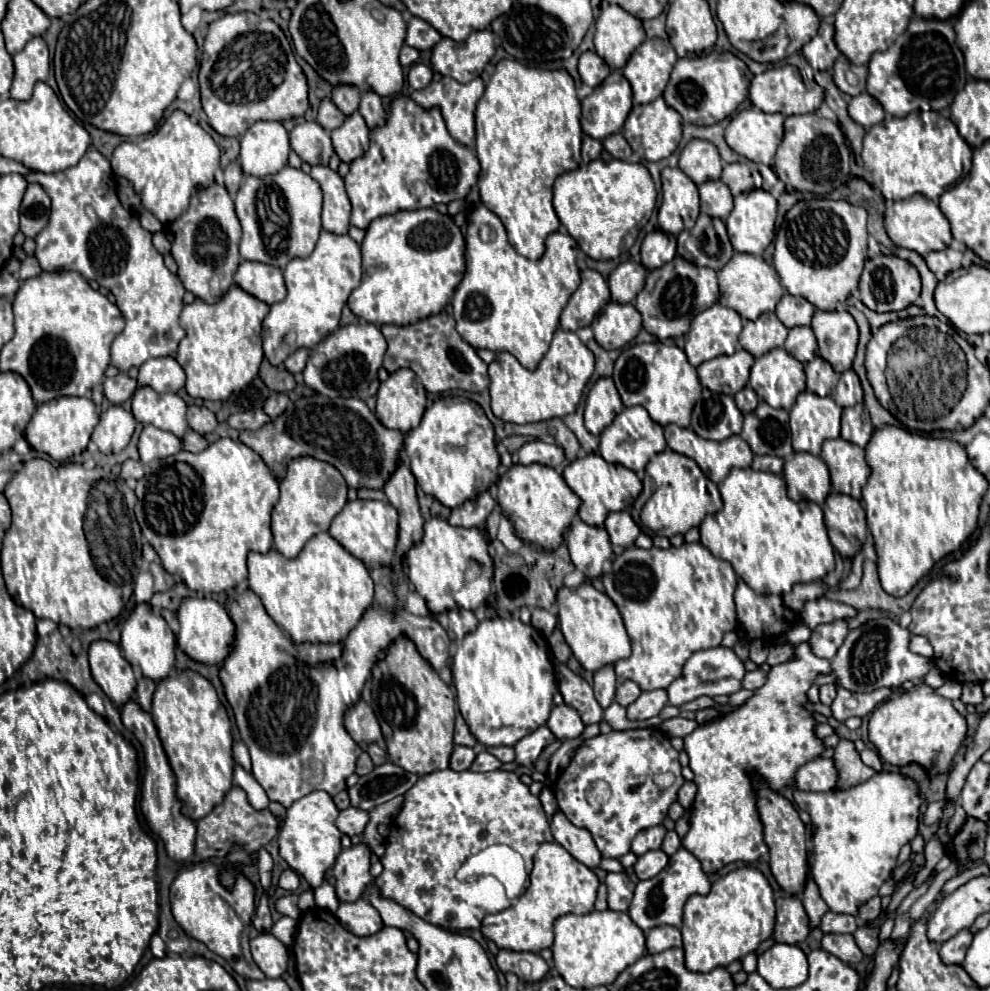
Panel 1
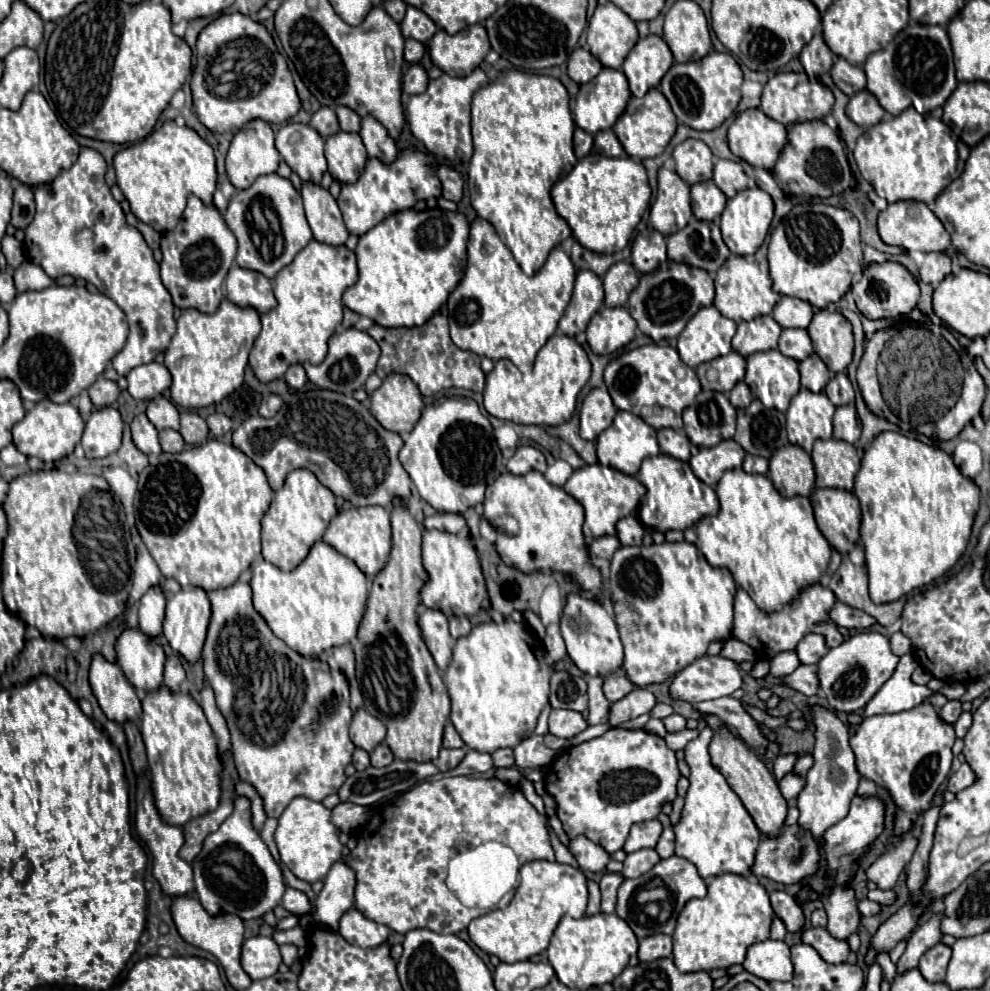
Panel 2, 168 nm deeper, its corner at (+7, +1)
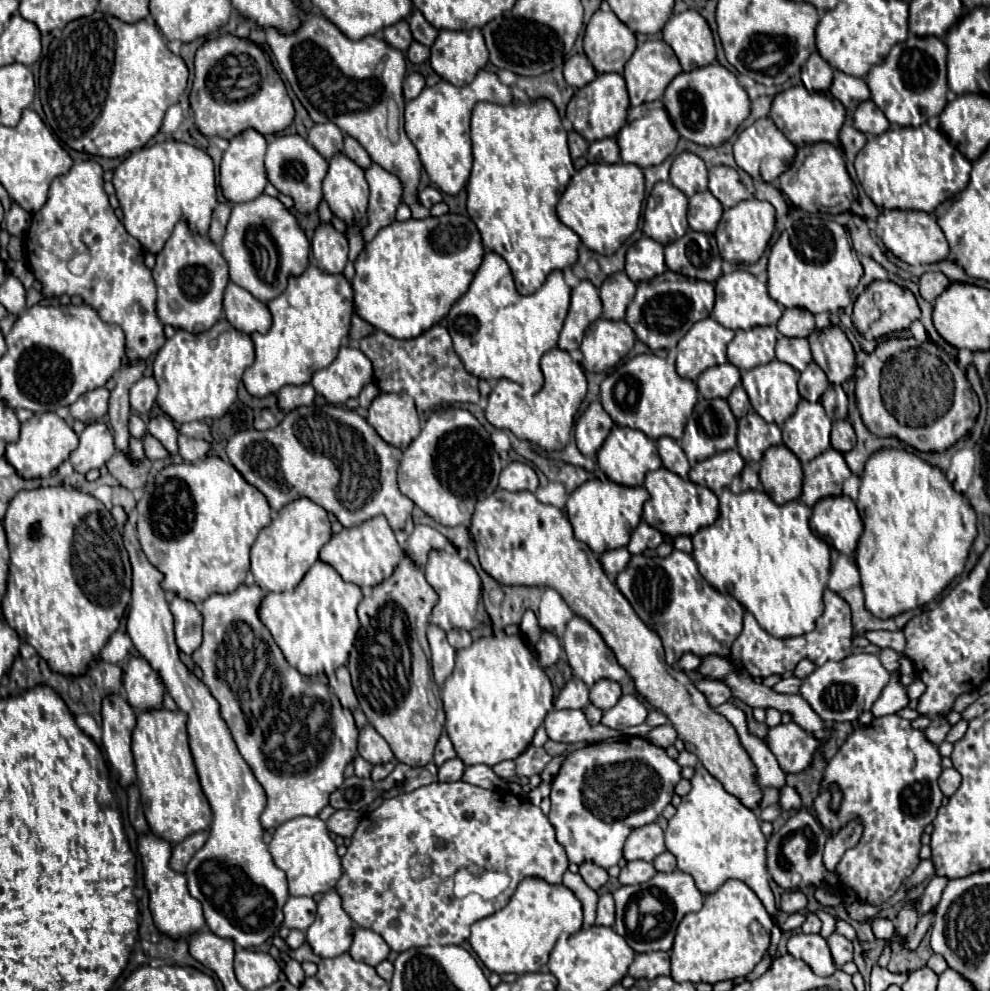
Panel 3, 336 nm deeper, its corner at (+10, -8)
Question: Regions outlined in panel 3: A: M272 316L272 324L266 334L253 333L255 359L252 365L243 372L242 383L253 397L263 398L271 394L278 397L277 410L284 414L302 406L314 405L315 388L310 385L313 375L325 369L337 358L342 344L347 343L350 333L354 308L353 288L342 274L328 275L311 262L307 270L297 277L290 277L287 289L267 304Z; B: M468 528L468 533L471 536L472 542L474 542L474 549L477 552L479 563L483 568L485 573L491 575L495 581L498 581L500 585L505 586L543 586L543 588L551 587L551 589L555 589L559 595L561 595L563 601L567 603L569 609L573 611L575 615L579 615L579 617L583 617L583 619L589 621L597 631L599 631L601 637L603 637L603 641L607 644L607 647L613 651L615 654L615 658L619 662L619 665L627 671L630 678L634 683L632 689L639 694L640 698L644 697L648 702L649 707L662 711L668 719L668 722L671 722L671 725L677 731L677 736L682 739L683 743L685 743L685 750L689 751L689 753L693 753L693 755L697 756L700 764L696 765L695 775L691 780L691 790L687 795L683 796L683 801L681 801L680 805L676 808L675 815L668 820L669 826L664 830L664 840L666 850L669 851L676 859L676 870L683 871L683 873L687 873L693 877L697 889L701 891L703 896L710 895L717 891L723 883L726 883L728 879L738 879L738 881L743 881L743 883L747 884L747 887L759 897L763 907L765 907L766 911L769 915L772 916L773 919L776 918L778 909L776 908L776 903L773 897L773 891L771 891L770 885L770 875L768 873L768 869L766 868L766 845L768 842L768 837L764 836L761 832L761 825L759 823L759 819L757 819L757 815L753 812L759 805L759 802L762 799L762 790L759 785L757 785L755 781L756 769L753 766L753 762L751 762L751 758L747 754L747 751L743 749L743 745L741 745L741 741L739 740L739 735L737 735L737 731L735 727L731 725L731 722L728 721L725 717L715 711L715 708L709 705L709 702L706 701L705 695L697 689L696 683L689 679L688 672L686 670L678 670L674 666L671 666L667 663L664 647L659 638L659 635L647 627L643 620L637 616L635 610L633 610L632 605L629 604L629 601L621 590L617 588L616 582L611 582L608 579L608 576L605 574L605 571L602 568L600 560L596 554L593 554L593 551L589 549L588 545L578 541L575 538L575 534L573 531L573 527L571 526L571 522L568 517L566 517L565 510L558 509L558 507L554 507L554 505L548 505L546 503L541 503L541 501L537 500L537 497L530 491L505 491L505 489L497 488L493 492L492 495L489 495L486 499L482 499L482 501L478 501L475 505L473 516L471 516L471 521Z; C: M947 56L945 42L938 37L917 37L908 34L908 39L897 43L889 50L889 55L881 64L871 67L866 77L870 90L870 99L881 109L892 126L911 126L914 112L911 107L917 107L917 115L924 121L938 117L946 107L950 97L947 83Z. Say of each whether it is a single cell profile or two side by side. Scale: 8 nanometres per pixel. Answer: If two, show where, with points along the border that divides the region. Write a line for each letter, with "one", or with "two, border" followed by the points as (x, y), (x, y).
A: two, border (309, 384), (285, 384), (276, 394)
B: two, border (700, 764), (729, 793), (736, 796), (752, 810)
C: one

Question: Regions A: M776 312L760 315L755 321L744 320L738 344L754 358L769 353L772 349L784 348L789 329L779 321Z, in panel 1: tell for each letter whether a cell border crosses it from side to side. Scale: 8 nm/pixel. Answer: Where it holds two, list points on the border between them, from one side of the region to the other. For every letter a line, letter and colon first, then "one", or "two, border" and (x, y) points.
A: one

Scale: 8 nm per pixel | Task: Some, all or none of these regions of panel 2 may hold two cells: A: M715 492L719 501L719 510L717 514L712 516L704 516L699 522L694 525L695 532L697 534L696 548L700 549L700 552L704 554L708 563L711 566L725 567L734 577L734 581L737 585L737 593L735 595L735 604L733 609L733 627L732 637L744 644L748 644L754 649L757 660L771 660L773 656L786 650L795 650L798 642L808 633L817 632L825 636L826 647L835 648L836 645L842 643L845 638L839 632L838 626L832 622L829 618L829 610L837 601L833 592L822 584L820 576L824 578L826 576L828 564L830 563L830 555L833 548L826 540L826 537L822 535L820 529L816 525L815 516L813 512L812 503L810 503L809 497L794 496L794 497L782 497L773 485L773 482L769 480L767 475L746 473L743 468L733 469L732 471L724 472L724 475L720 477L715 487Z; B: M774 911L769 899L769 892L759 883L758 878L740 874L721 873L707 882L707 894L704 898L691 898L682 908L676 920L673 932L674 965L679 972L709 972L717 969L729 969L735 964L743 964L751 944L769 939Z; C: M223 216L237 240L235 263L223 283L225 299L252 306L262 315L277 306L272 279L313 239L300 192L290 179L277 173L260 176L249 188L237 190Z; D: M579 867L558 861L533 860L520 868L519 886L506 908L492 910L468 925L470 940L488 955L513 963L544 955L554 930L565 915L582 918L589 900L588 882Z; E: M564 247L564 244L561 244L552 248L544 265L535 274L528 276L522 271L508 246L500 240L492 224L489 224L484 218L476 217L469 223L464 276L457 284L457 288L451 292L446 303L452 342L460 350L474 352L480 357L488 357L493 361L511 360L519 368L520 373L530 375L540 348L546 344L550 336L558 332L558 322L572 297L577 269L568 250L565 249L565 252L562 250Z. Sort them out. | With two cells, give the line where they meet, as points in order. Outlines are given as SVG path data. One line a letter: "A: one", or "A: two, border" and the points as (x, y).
A: two, border (821, 582), (805, 586), (785, 607), (777, 611), (764, 611), (740, 586), (737, 587)
B: one
C: two, border (234, 264), (259, 271), (271, 280)
D: one
E: one

